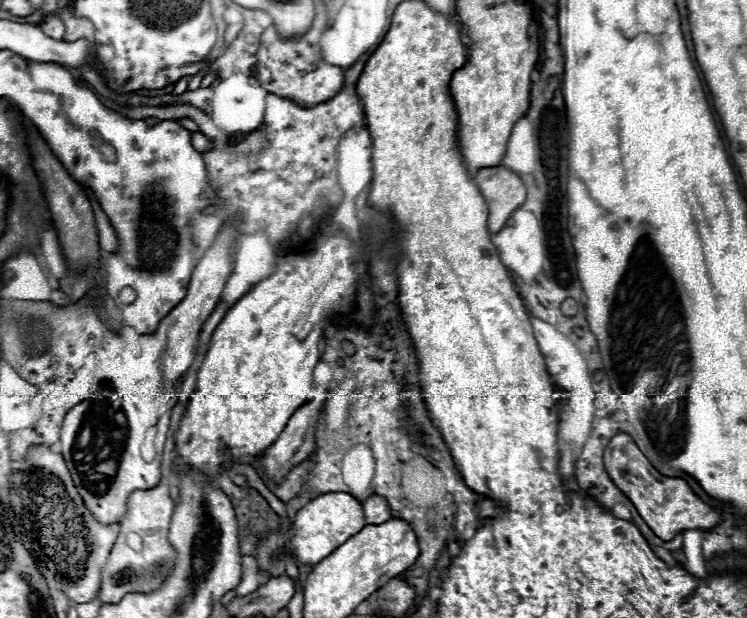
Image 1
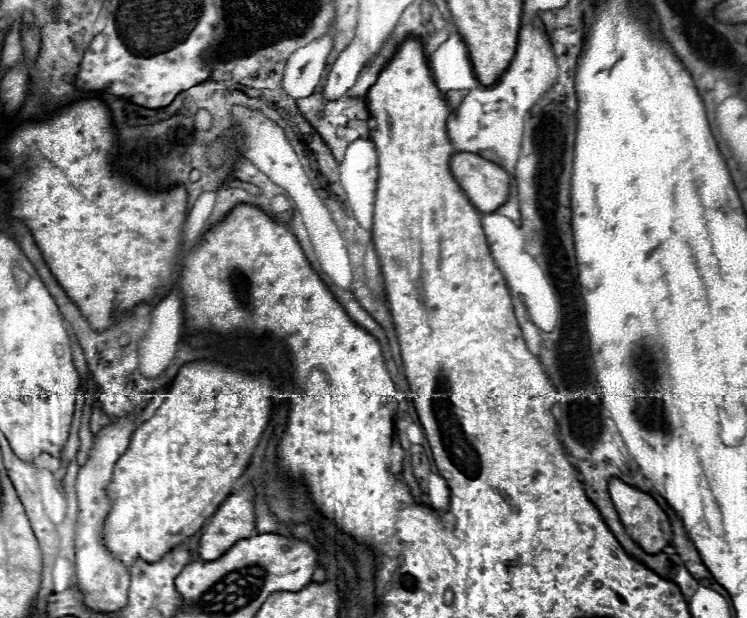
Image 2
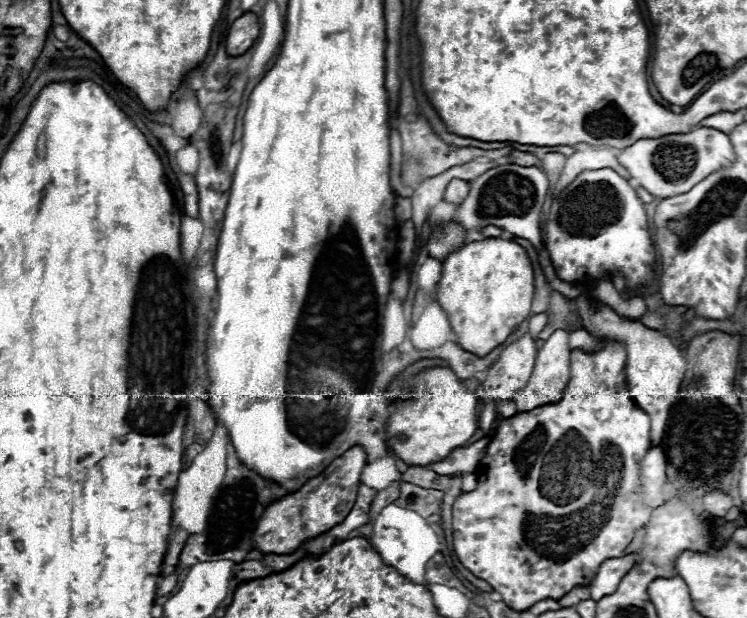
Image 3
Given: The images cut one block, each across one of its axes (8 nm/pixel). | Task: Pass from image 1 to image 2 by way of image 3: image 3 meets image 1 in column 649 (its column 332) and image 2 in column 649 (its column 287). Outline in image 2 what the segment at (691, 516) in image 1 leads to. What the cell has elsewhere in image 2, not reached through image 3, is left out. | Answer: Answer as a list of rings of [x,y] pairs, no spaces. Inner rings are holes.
[[[618,478],[610,480],[610,490],[608,492],[610,492],[612,504],[614,504],[614,508],[620,516],[620,522],[624,524],[628,536],[648,554],[662,552],[662,548],[668,546],[668,542],[670,542],[672,530],[670,530],[670,522],[668,522],[666,512],[656,504],[656,500],[652,496],[648,496],[646,492],[640,492],[640,490],[624,484]]]

